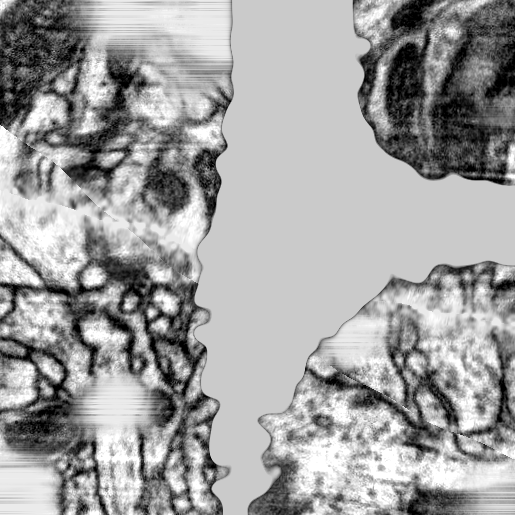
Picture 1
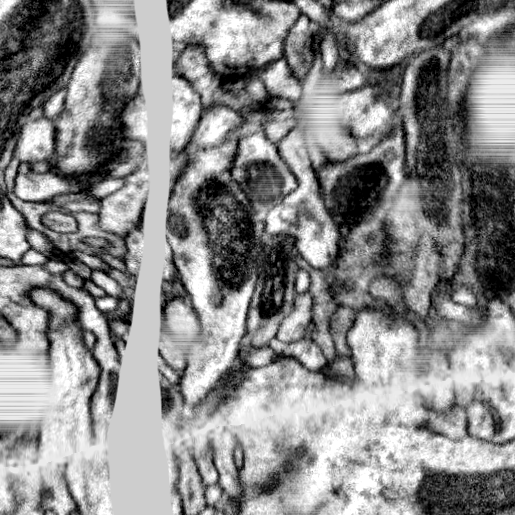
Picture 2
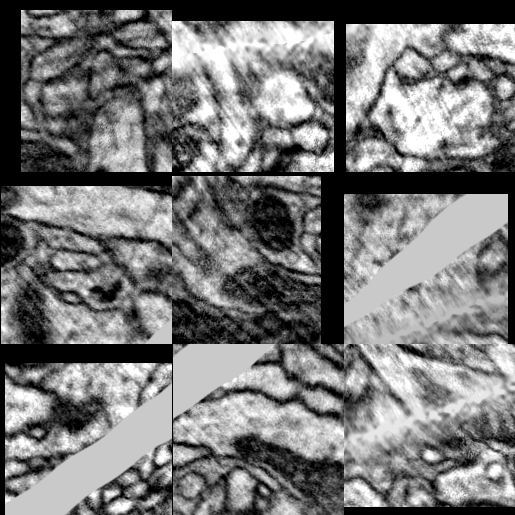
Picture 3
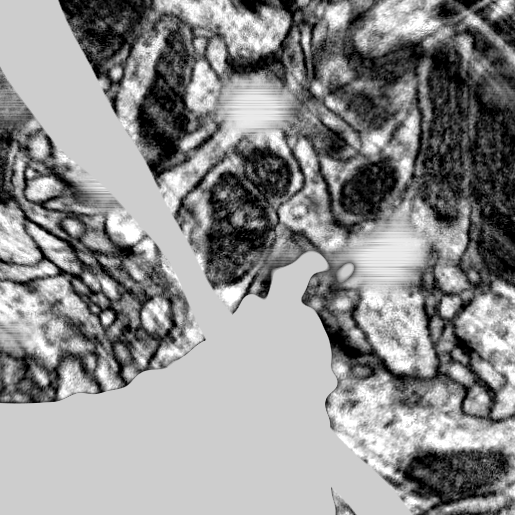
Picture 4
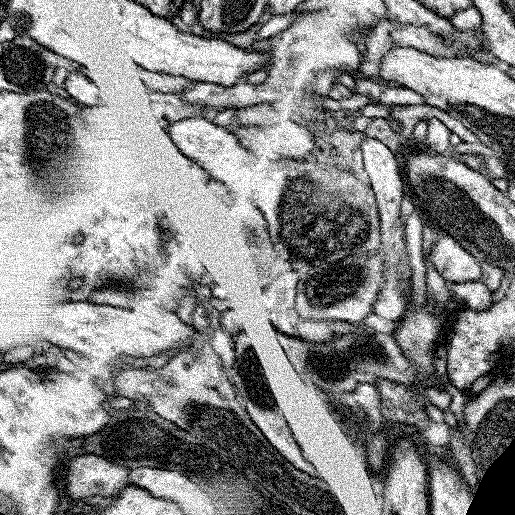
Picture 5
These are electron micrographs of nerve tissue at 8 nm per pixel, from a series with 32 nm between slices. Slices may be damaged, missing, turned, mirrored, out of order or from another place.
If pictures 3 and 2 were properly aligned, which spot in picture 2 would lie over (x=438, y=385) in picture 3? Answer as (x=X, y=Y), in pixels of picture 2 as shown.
(x=211, y=283)

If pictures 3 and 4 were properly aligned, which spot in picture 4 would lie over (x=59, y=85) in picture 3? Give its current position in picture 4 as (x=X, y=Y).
(x=357, y=119)

